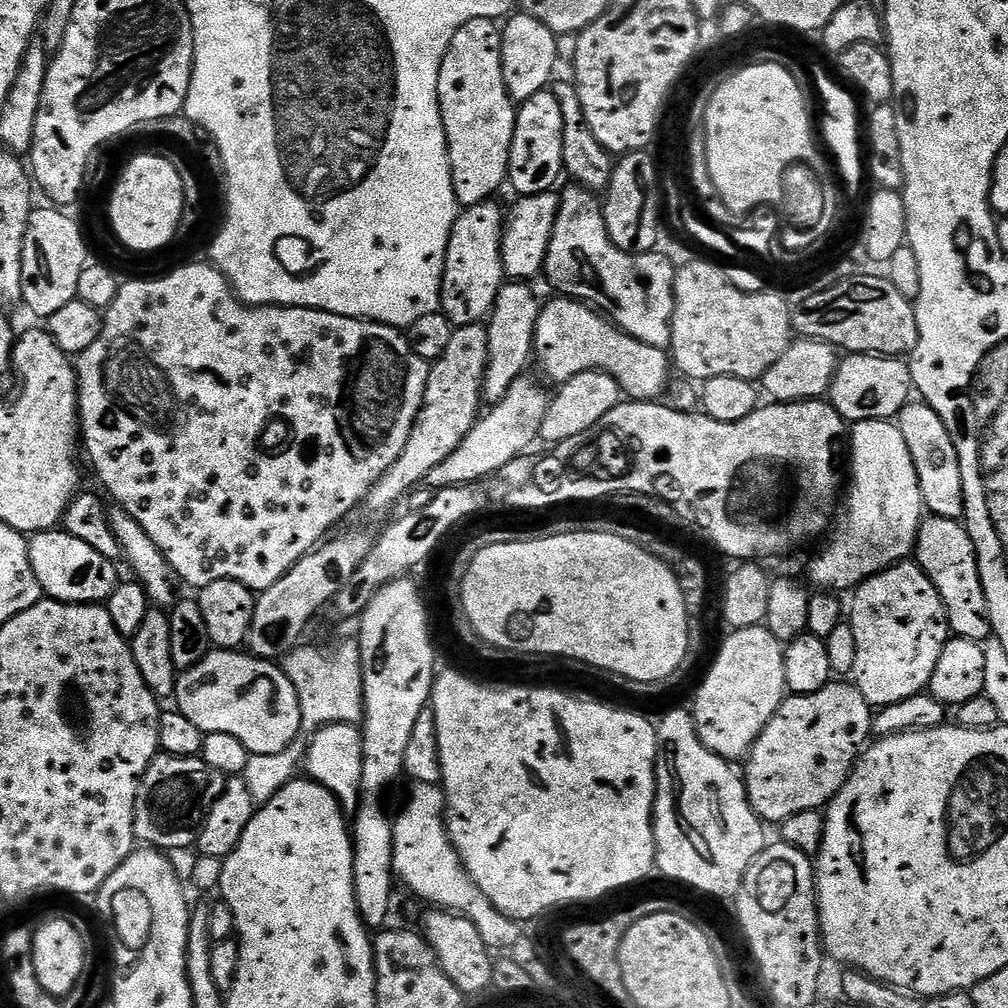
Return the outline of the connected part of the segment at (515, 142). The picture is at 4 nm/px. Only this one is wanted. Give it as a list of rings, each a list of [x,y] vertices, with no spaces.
[[[550,90],[526,98],[517,107],[514,138],[510,142],[507,183],[517,197],[553,191],[564,172],[562,158],[562,106]]]

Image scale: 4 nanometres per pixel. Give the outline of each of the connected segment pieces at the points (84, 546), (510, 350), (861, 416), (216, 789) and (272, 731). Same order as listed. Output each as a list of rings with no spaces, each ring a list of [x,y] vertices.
[[[63,530],[35,533],[29,539],[30,566],[38,574],[44,596],[49,600],[60,600],[64,604],[100,604],[107,601],[118,583],[117,561],[107,560],[94,546],[74,538]]]
[[[524,282],[505,283],[504,289],[498,294],[492,314],[486,321],[488,330],[488,368],[484,372],[483,399],[489,405],[494,405],[504,397],[520,376],[529,371],[530,361],[534,356],[536,345],[536,327],[538,314],[542,307],[539,300]]]
[[[858,352],[845,355],[837,363],[827,399],[846,422],[895,421],[913,396],[912,369],[907,359],[895,356],[869,356],[866,352]]]
[[[157,754],[140,779],[140,793],[134,810],[134,834],[141,845],[157,850],[192,848],[197,843],[196,816],[203,817],[224,792],[226,777],[195,756],[177,758]]]
[[[213,650],[198,666],[179,673],[174,693],[175,707],[207,734],[234,734],[253,756],[273,756],[297,743],[301,735],[298,694],[279,663],[262,660],[244,650]]]

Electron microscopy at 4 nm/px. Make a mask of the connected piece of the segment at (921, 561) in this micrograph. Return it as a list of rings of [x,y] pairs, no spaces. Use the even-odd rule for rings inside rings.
[[[925,515],[916,539],[915,563],[934,582],[948,615],[948,627],[953,637],[983,642],[992,636],[986,594],[980,577],[976,547],[967,527],[961,521]]]

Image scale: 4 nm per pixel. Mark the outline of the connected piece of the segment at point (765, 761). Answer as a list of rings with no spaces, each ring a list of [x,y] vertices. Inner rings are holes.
[[[830,682],[825,688],[818,690],[814,694],[806,694],[805,696],[789,695],[785,698],[780,704],[780,709],[774,714],[774,718],[770,718],[766,730],[762,730],[762,734],[756,739],[755,746],[746,757],[748,769],[745,767],[742,772],[744,785],[748,791],[748,801],[752,809],[760,815],[760,819],[769,825],[779,826],[784,821],[794,818],[794,814],[802,814],[806,810],[820,810],[827,806],[836,797],[838,790],[842,790],[846,778],[852,773],[852,767],[856,765],[856,761],[860,759],[866,745],[869,743],[870,737],[873,735],[873,715],[874,709],[872,705],[866,702],[866,698],[862,698],[862,694],[857,690],[855,683],[852,682]]]

